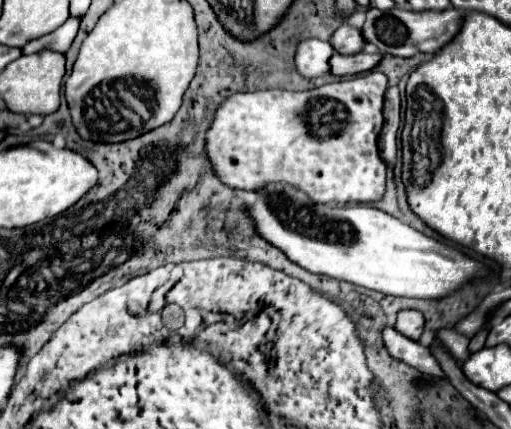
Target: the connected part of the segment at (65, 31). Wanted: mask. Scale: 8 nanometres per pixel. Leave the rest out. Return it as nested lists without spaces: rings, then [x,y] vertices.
[[[71,16],[65,24],[61,24],[57,30],[49,32],[47,36],[41,36],[37,40],[27,42],[23,46],[23,54],[33,54],[33,52],[39,52],[43,48],[57,50],[57,52],[67,52],[67,48],[71,46],[73,38],[77,36],[79,24],[81,24],[81,16]]]

